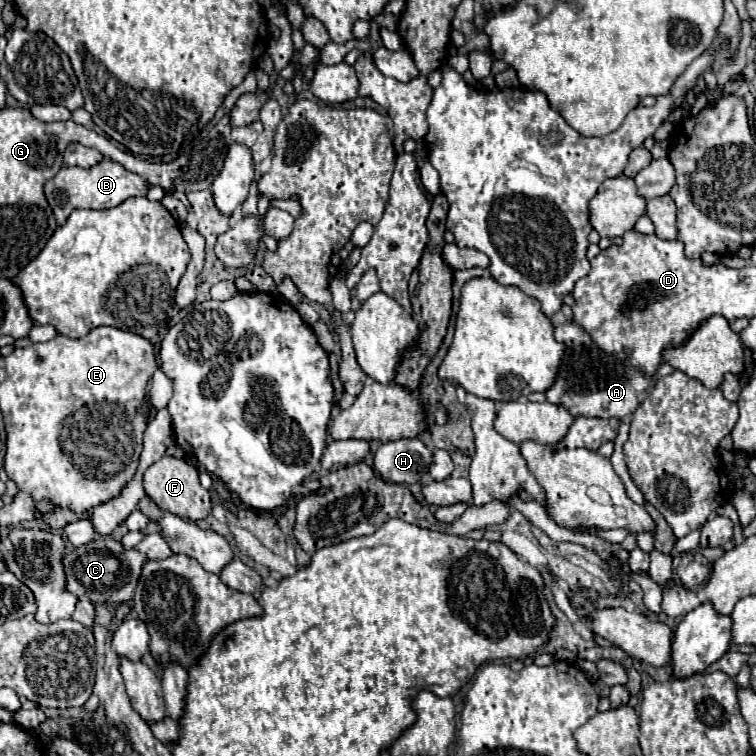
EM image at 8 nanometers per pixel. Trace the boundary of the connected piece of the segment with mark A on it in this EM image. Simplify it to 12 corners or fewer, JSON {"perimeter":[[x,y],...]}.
{"perimeter":[[577,323],[549,403],[573,417],[635,413],[653,377],[601,351]]}

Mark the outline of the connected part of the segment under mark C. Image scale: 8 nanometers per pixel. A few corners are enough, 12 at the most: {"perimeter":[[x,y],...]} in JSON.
{"perimeter":[[95,539],[63,559],[67,591],[133,597],[145,555]]}

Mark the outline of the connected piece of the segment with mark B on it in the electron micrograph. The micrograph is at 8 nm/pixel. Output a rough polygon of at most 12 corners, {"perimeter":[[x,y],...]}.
{"perimeter":[[103,159],[45,183],[57,225],[73,209],[147,195],[143,177]]}

